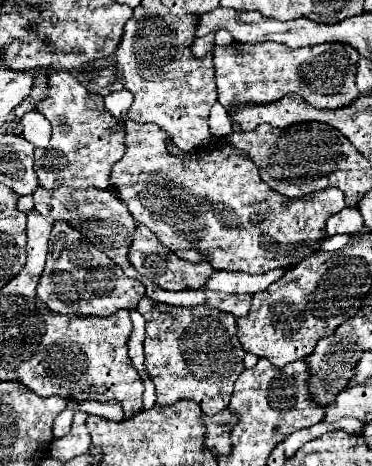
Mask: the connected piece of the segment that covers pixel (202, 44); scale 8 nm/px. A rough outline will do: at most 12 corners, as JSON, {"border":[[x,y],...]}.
{"border":[[215,33],[197,37],[191,45],[195,57],[203,57],[215,47]]}

